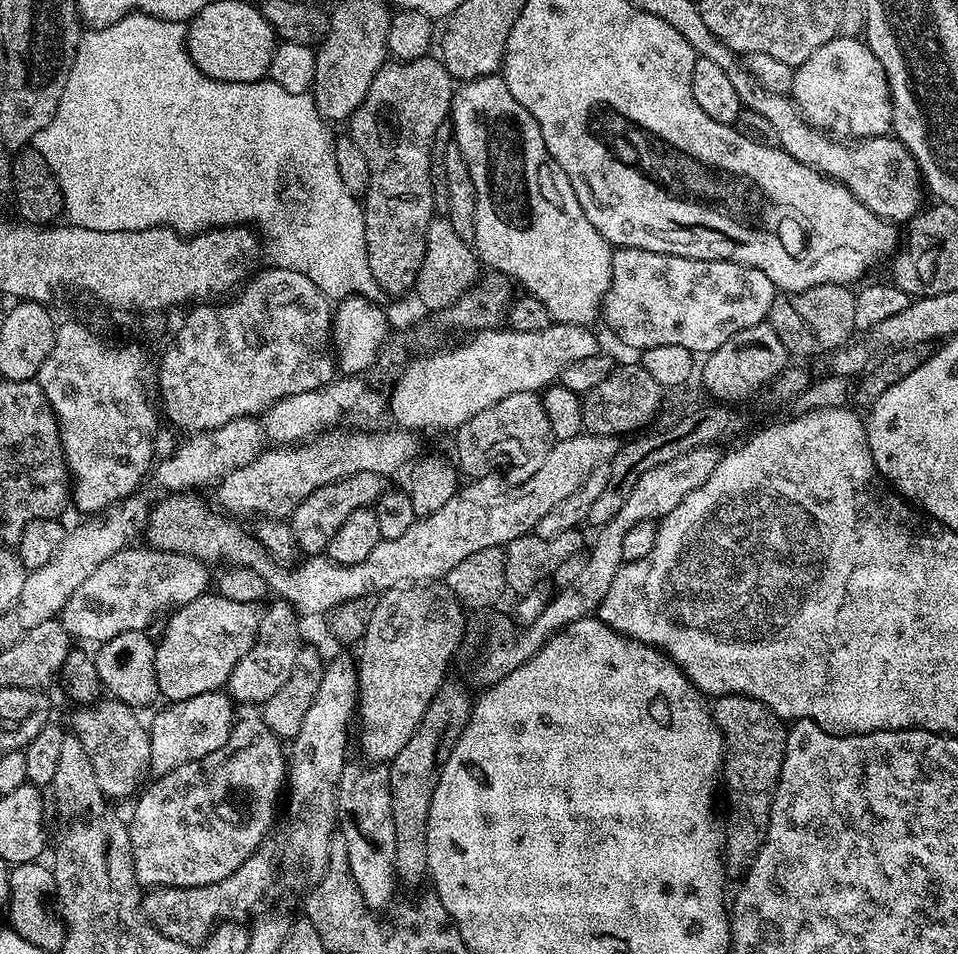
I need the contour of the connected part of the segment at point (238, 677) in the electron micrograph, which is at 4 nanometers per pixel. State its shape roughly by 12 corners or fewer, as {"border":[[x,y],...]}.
{"border":[[279,598],[226,691],[262,706],[290,678],[301,617]]}

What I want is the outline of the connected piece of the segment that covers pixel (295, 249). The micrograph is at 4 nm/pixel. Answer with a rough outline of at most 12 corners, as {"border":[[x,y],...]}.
{"border":[[186,28],[81,35],[34,151],[73,228],[218,228],[278,190],[282,260],[377,291],[308,92],[212,80]]}

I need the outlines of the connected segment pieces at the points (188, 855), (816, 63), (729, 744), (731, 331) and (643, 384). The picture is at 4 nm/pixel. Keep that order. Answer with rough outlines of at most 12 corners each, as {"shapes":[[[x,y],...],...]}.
{"shapes":[[[263,718],[156,776],[137,884],[201,888],[263,845],[286,752]],[[837,34],[792,74],[790,99],[833,138],[892,127],[884,71]],[[718,696],[724,866],[743,878],[770,826],[789,725]],[[616,248],[602,305],[628,348],[718,350],[778,289],[725,260]],[[639,363],[613,367],[583,393],[589,436],[636,434],[662,389]]]}

